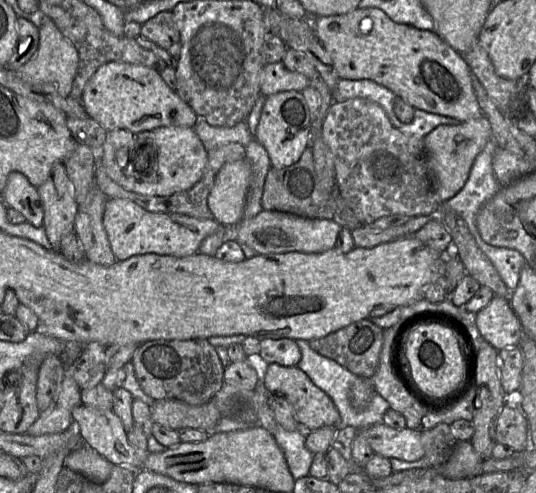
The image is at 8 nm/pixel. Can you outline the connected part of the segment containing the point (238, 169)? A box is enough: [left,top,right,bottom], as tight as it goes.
[208,159,251,226]

